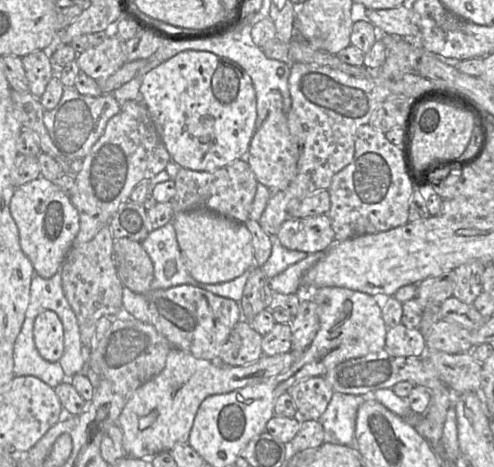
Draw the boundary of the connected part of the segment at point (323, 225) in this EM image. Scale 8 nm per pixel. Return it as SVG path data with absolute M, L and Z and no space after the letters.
M327 214L289 218L281 225L276 238L285 248L305 252L308 255L325 251L336 243Z

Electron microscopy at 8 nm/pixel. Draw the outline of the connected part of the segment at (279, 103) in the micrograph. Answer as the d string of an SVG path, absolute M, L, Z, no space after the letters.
M278 90L269 93L269 112L262 125L255 131L245 160L255 174L256 180L269 191L285 190L297 174L300 146L288 128L287 114L283 111L283 99Z

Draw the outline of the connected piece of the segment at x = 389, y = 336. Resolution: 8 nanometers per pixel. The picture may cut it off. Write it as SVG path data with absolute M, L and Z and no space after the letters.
M400 323L387 329L385 349L393 356L422 357L427 346L418 328L409 329Z

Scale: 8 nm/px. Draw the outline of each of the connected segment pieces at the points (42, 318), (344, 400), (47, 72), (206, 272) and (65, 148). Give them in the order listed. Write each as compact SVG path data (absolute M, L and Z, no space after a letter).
M52 310L38 314L34 321L33 338L42 358L57 362L64 352L64 331L58 315Z
M333 392L319 421L324 428L323 443L355 445L355 426L359 407L365 396Z
M35 51L21 59L28 80L29 92L36 98L40 98L55 75L55 67L50 55L46 51Z
M206 209L176 213L171 222L183 262L196 281L205 284L228 282L256 265L252 237L244 223Z
M74 87L65 88L58 105L44 112L43 122L60 154L68 161L83 159L103 135L108 121L120 112L121 105L112 94L98 97L82 95Z

